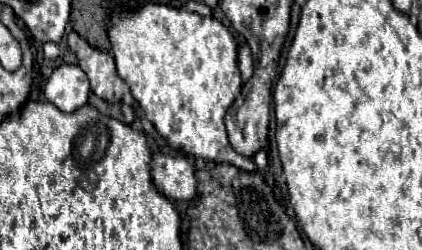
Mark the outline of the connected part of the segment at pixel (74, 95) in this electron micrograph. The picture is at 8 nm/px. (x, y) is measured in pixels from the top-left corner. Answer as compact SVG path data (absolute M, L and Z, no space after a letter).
M61 64L53 70L45 86L45 98L61 112L73 112L87 104L91 86L87 74L79 66Z

